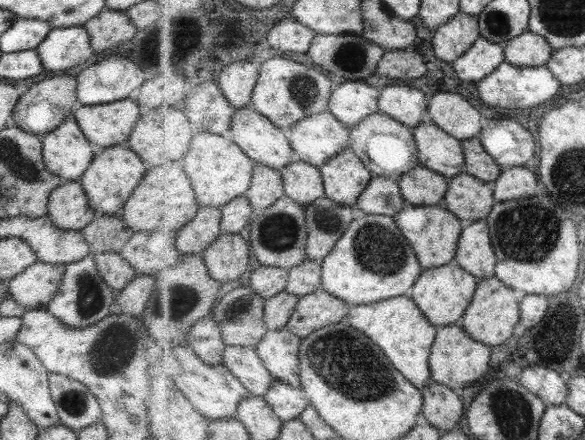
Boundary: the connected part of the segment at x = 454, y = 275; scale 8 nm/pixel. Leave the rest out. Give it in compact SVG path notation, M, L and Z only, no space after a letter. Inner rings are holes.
M456 263L424 269L419 280L412 286L411 297L418 307L438 328L453 325L466 313L467 307L474 300L479 279Z

